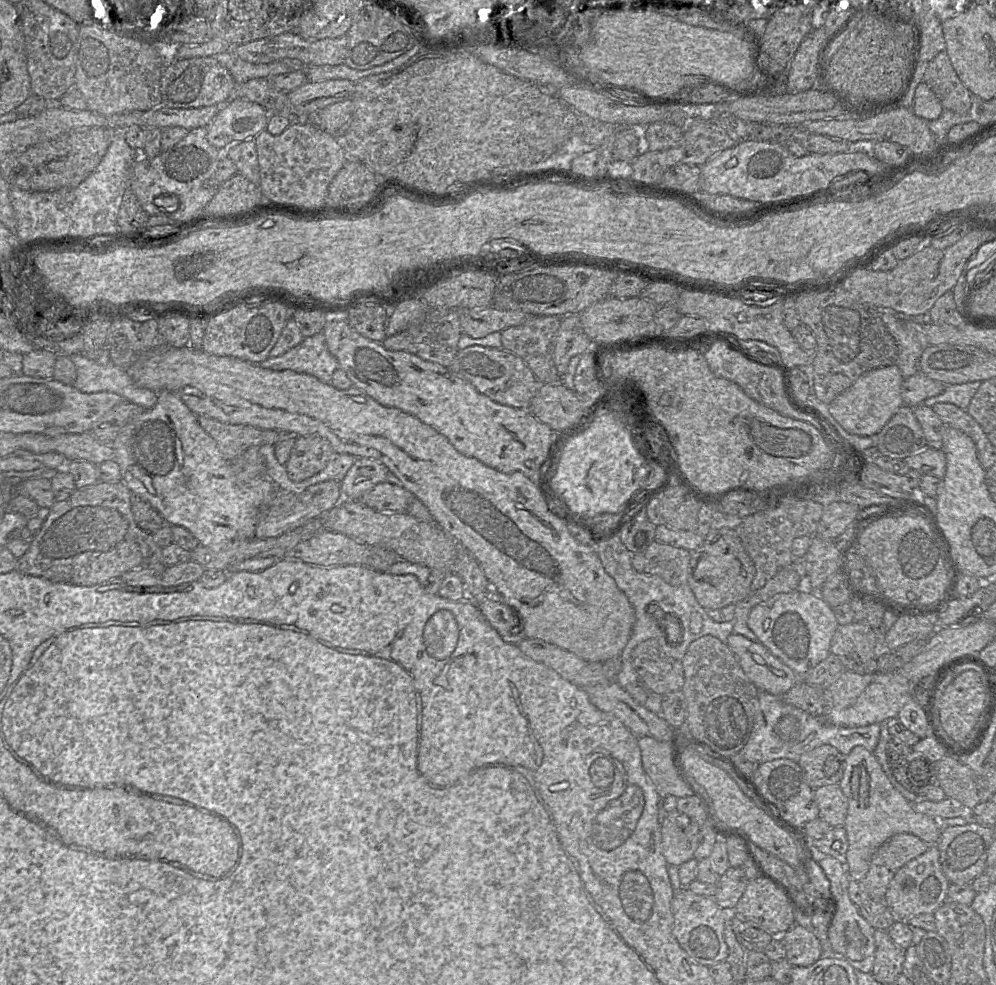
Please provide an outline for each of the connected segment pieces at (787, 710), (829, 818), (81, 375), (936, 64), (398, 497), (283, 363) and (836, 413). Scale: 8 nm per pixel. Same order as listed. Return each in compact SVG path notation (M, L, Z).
M759 691L757 714L750 738L738 753L756 763L781 758L797 762L802 754L823 744L832 745L845 756L856 746L863 746L873 753L879 741L882 724L875 723L861 727L834 725L824 717L812 715L785 703L781 696Z
M839 784L814 789L814 800L819 809L819 819L826 821L831 827L844 825L848 800Z
M82 354L69 356L76 368L73 386L84 393L112 392L125 400L145 409L152 408L158 401L158 392L139 387L127 375L125 369L112 362L100 364Z
M946 51L929 62L923 82L936 94L944 109L957 114L965 114L970 109L971 92L958 78Z
M380 482L359 501L380 512L406 512L414 495L400 484Z
M322 331L304 338L300 344L282 355L267 358L260 365L271 370L310 374L323 382L330 382L333 372L339 368L336 358L327 348Z
M896 365L870 370L829 404L829 412L850 434L863 437L876 435L904 405L901 397L903 381L904 378Z

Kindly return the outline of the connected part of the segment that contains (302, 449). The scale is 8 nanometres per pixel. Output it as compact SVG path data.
M319 435L296 436L290 456L284 464L289 479L300 482L318 473L333 453L329 441Z

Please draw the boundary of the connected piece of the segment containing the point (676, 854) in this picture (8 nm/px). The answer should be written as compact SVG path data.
M677 810L669 812L661 824L662 853L668 865L679 867L692 859L697 848L700 826Z

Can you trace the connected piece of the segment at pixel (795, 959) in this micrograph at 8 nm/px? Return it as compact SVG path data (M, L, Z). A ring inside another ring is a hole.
M794 924L779 937L785 947L785 959L792 966L809 966L822 957L818 938L799 924Z

